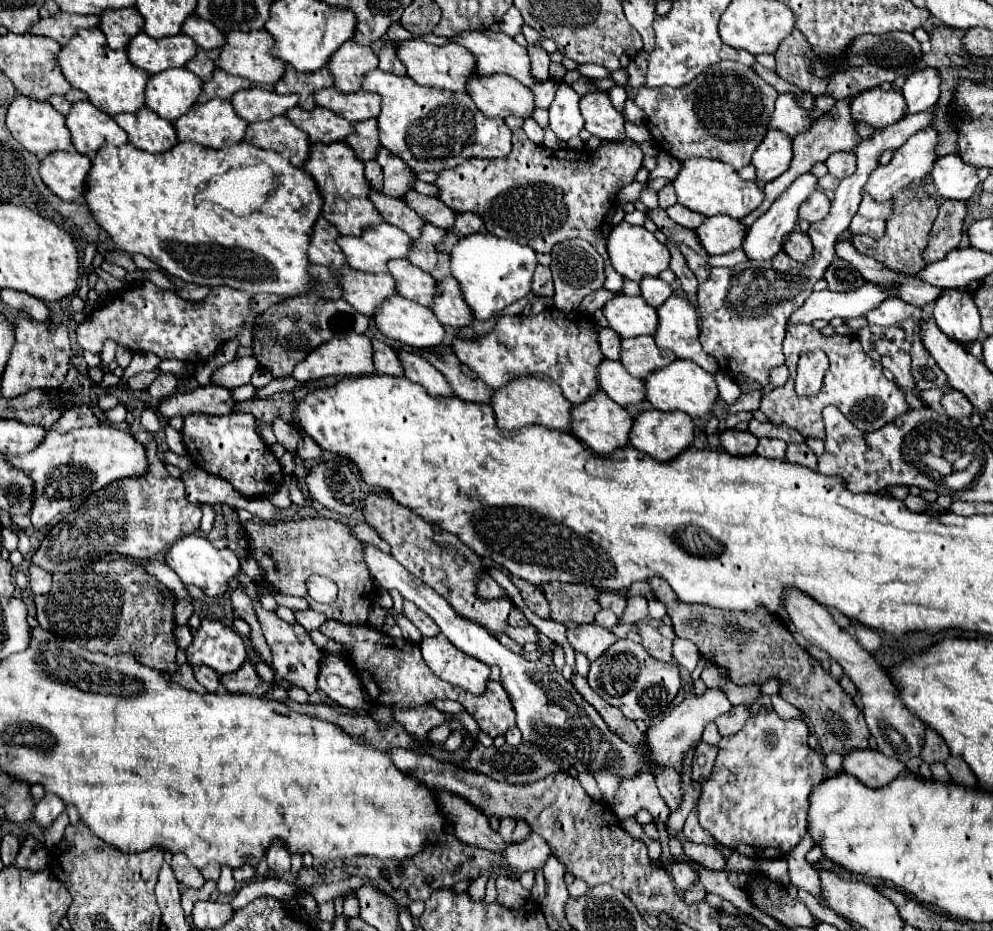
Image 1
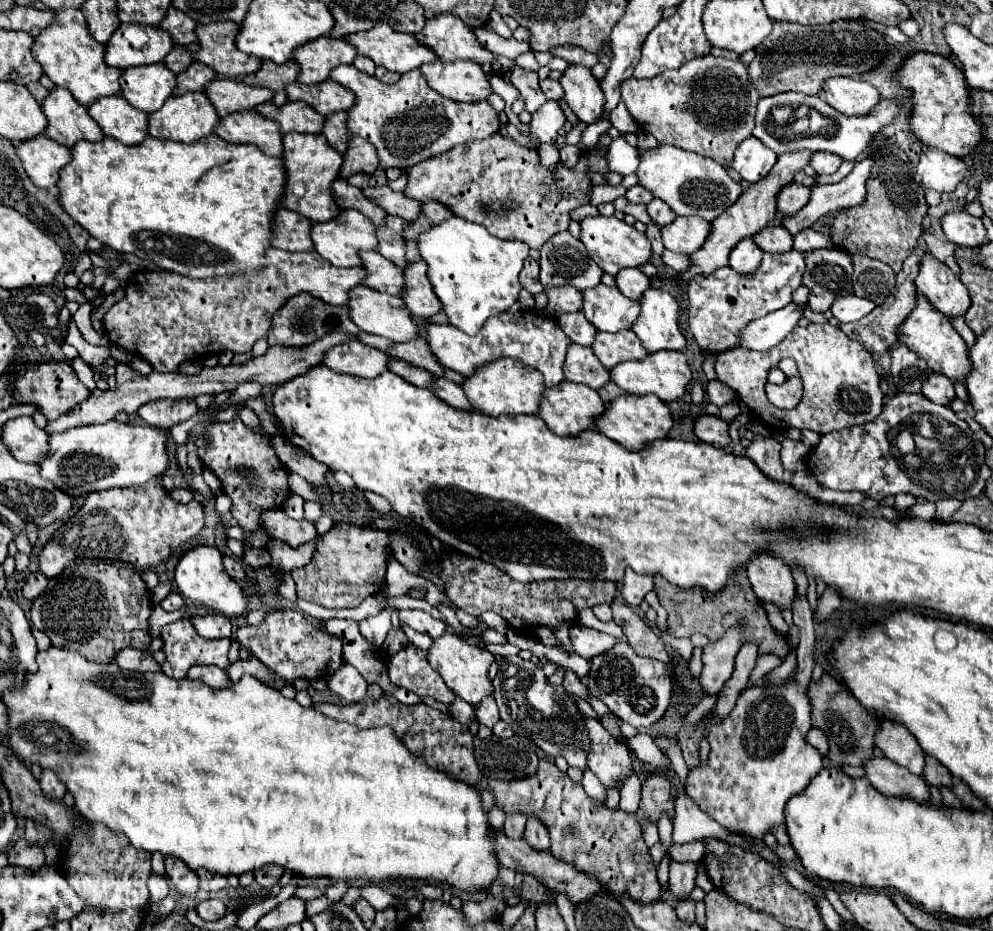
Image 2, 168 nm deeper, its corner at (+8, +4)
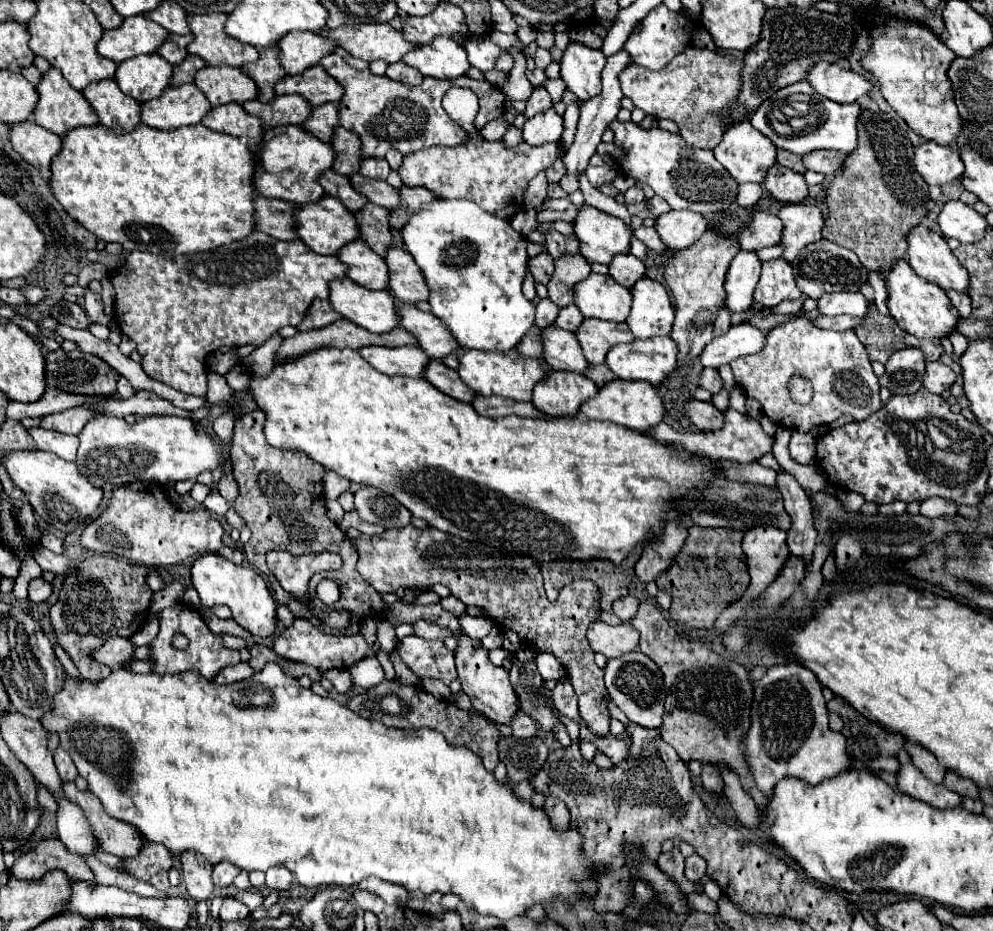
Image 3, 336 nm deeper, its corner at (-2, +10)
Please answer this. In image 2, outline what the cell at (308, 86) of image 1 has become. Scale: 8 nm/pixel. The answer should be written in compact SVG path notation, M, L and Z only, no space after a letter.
M261 61L259 71L243 77L243 83L247 85L255 85L255 87L267 87L271 91L275 91L271 103L273 105L283 105L287 103L287 93L285 93L285 85L293 83L299 75L299 67L293 61L287 63L271 63L271 61Z

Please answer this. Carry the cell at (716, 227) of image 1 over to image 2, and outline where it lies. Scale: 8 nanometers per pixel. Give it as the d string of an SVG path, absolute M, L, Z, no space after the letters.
M677 217L673 223L661 229L661 239L665 249L689 255L691 251L697 251L705 243L709 231L711 225L705 219Z

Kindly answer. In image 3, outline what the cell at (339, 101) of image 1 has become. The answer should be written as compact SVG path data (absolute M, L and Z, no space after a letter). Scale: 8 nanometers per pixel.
M315 65L313 69L307 69L301 75L287 75L283 81L275 85L277 95L297 93L305 97L311 105L323 105L329 101L341 101L343 87L337 83L321 65Z

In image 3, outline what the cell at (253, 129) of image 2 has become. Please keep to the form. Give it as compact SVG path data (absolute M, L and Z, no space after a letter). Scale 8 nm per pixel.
M227 103L227 105L213 107L205 115L203 125L209 129L227 133L227 135L243 137L253 149L257 149L263 141L261 119L257 119L255 115L249 115L239 103Z

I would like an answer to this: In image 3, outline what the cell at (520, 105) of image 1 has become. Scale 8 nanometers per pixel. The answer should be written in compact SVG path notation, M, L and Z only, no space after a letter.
M437 37L433 45L423 45L413 53L405 55L403 61L415 69L419 69L425 77L453 81L457 77L465 77L471 69L465 49L447 37Z

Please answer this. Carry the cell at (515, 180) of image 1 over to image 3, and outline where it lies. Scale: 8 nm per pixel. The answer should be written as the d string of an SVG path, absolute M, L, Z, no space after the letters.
M451 87L443 97L443 107L453 117L453 121L459 121L459 127L467 131L469 139L455 147L433 147L409 153L405 155L397 173L407 187L427 187L441 199L467 199L477 203L481 209L511 221L513 215L525 205L525 191L529 181L537 175L537 171L555 163L557 143L545 143L537 147L521 143L517 147L507 147L503 141L487 141L473 125L475 103L477 97L469 89Z

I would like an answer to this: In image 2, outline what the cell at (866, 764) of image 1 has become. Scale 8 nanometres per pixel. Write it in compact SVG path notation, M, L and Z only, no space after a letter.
M875 757L865 765L867 779L871 785L881 791L883 795L901 797L901 799L915 799L919 803L929 801L929 787L923 777L909 773L905 767L885 759Z

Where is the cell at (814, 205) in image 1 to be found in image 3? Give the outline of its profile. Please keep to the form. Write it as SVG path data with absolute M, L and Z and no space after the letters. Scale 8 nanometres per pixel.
M775 165L767 177L765 187L771 191L771 195L787 205L803 203L809 197L809 185L805 183L805 177L799 173L793 173L791 169L785 169L781 165Z

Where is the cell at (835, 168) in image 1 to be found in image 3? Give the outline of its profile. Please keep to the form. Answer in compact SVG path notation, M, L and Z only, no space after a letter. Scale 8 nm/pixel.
M813 151L805 155L805 167L811 171L819 171L827 177L835 175L845 163L845 155L837 151Z

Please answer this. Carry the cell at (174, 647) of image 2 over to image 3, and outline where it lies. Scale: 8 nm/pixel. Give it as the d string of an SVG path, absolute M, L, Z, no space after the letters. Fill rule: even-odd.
M179 603L171 609L163 609L161 613L161 631L151 643L151 659L155 661L155 673L181 673L181 671L199 671L203 677L213 679L219 669L237 665L239 663L239 651L229 649L223 645L223 639L219 635L213 635L201 613L195 611L193 607ZM181 633L189 639L189 645L185 649L175 649L173 647L173 637Z

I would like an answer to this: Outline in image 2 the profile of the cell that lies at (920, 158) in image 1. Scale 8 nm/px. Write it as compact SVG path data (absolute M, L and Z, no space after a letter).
M863 159L859 161L853 171L835 185L823 185L811 189L809 203L799 209L795 215L783 219L783 227L795 237L799 231L813 227L819 219L827 217L829 213L855 207L865 199L865 181L869 179L873 161Z

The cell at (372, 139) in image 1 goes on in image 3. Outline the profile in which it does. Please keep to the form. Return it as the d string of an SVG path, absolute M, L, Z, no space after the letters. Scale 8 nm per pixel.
M325 103L321 107L313 107L313 117L303 125L307 131L311 131L317 139L331 143L333 141L333 129L339 125L339 105L337 103Z

